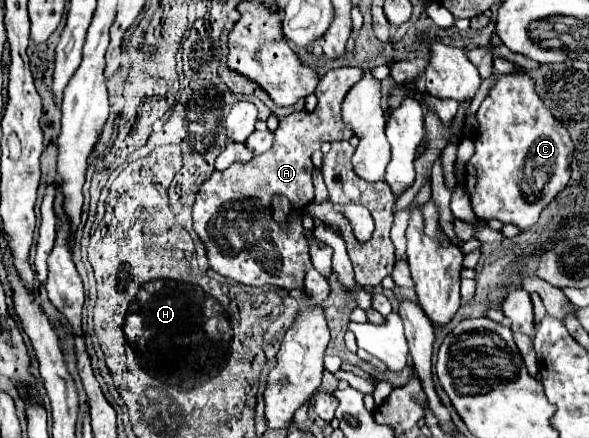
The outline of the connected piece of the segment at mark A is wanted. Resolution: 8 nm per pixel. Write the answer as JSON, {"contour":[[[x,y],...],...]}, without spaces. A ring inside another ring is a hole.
{"contour":[[[360,67],[330,69],[316,87],[318,105],[314,111],[294,111],[280,119],[280,127],[274,131],[272,149],[256,155],[248,163],[234,163],[230,169],[214,171],[200,187],[192,209],[192,223],[206,245],[210,267],[216,273],[252,287],[276,285],[288,291],[304,287],[304,275],[312,267],[308,245],[280,245],[280,231],[276,233],[278,245],[258,245],[258,239],[264,241],[266,235],[270,241],[270,227],[280,227],[270,213],[274,195],[284,195],[294,209],[304,209],[314,199],[312,153],[318,151],[324,141],[332,143],[352,137],[350,129],[342,123],[340,103],[360,77]]]}

